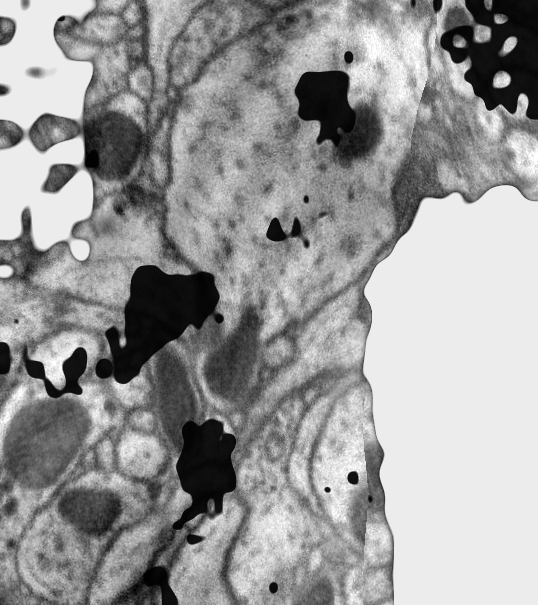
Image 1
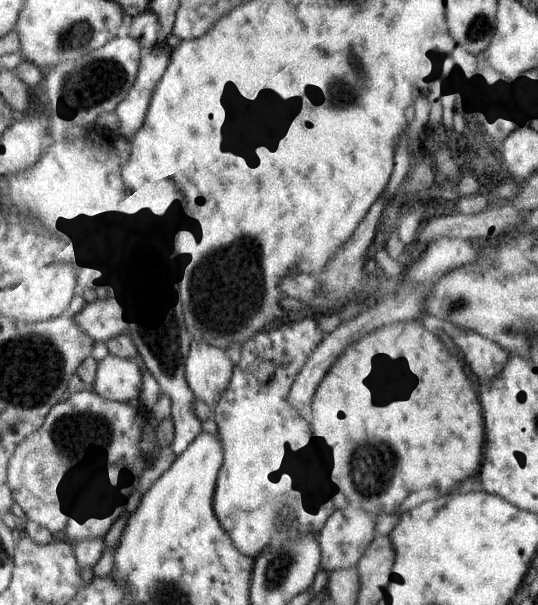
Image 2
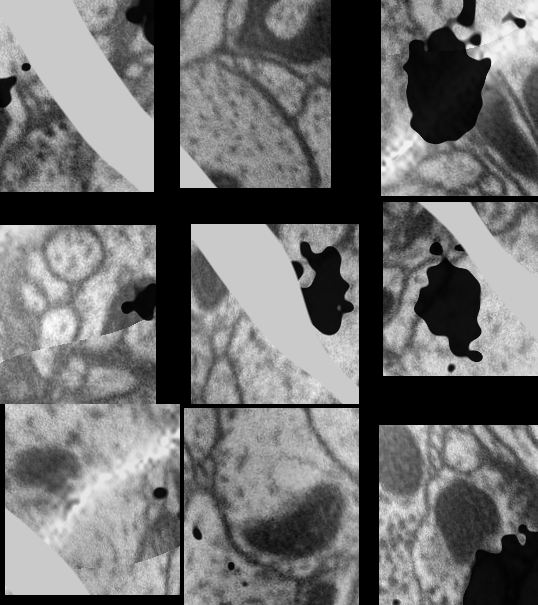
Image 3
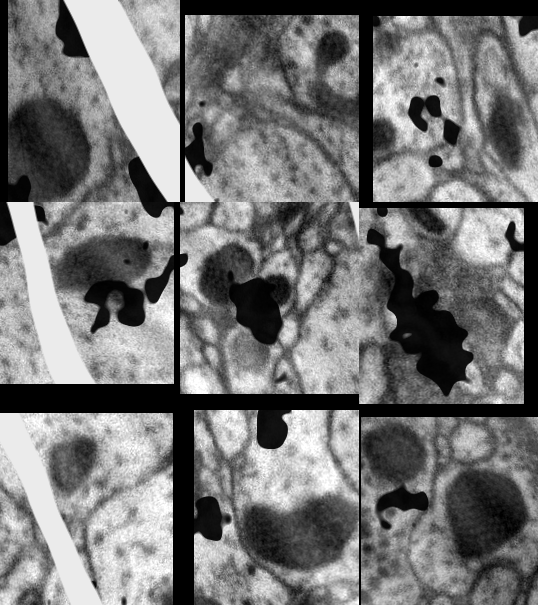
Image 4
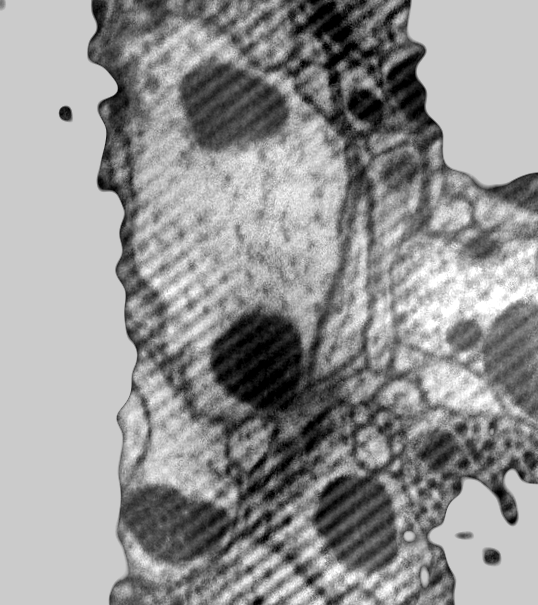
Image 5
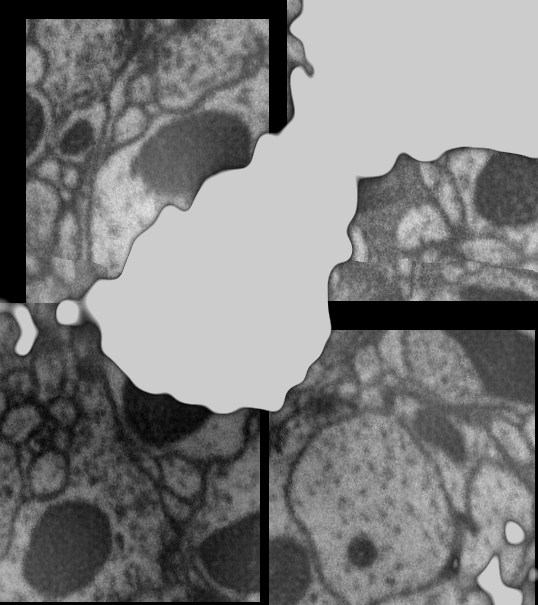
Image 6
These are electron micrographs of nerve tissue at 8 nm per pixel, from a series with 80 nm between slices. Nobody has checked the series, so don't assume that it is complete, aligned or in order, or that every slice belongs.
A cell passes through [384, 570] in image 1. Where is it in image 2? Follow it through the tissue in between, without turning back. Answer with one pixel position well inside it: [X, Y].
[343, 586]

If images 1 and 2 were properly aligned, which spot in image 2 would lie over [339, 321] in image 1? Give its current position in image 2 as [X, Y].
[353, 260]

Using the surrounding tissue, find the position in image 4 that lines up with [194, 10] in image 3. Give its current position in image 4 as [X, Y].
[255, 66]

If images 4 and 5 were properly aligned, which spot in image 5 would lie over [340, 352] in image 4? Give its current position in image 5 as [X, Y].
[300, 175]

